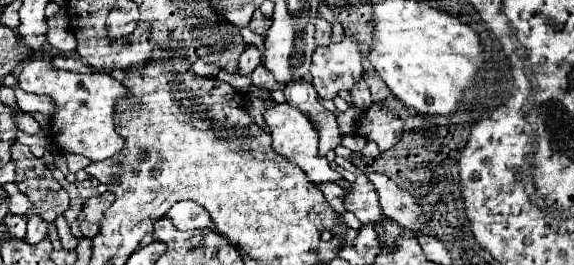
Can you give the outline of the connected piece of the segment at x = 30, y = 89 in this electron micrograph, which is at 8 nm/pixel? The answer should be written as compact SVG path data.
M37 57L23 65L19 73L19 83L27 93L43 93L53 99L57 113L51 115L51 141L61 153L83 155L91 161L103 161L123 147L123 137L115 131L113 115L115 103L127 99L127 87L121 81L113 79L109 73L93 71L89 75L61 71L51 67L45 59Z

